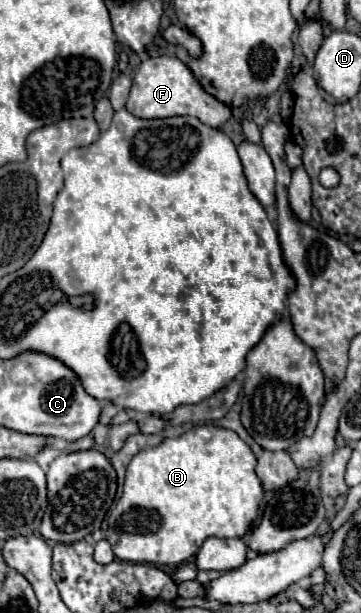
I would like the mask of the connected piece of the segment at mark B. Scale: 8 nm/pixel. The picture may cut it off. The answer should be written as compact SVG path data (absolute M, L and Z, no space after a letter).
M216 425L192 427L182 437L166 439L158 447L142 449L132 457L122 497L110 517L108 541L122 561L182 565L194 559L208 537L244 537L258 515L262 497L264 489L256 477L256 457L234 431Z

